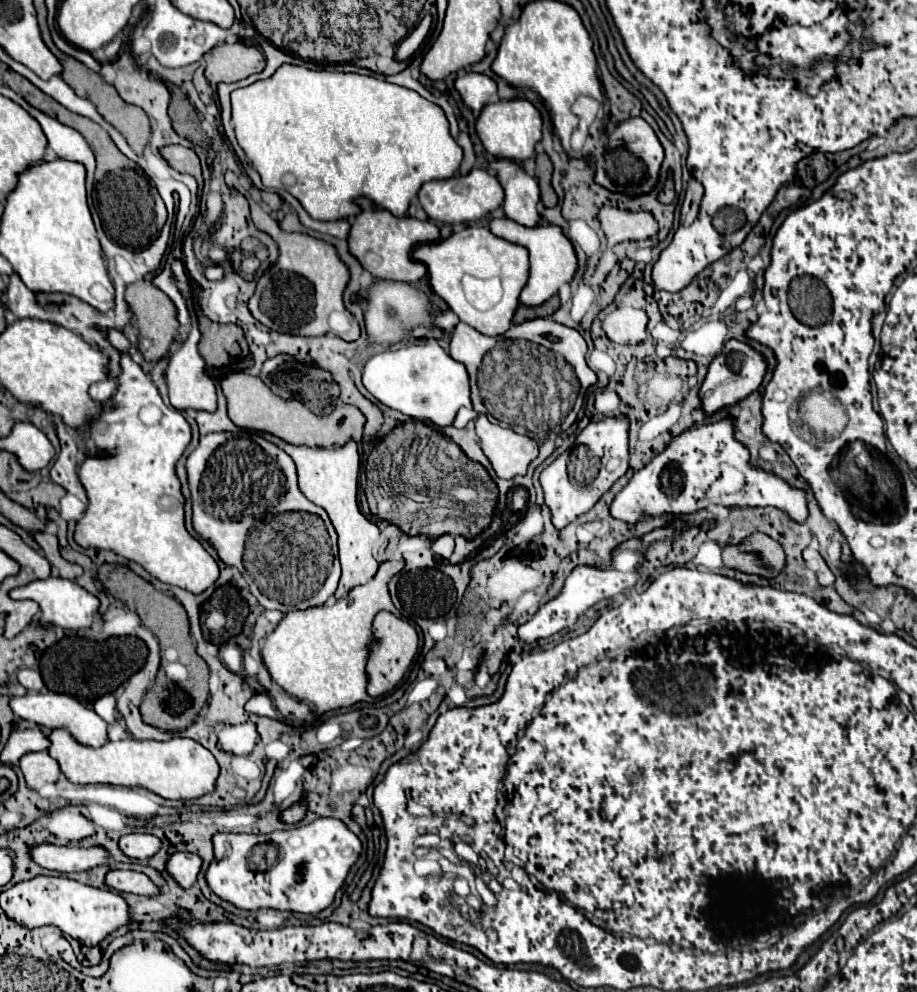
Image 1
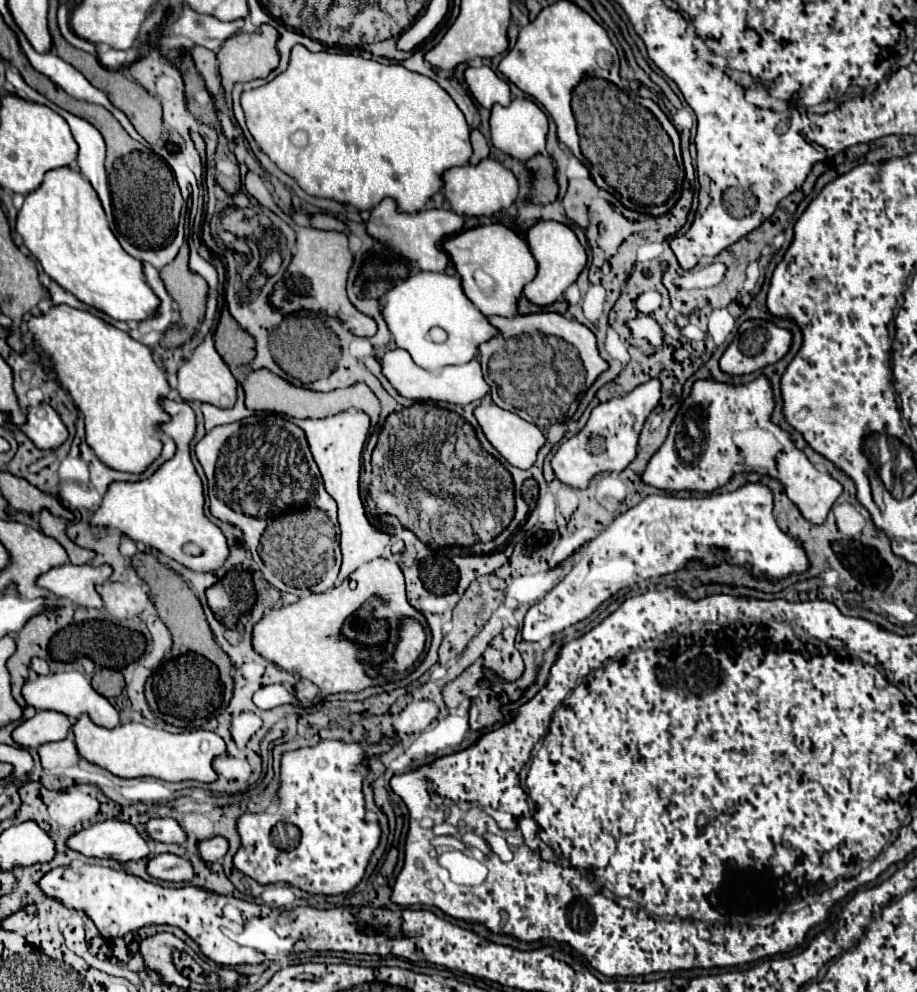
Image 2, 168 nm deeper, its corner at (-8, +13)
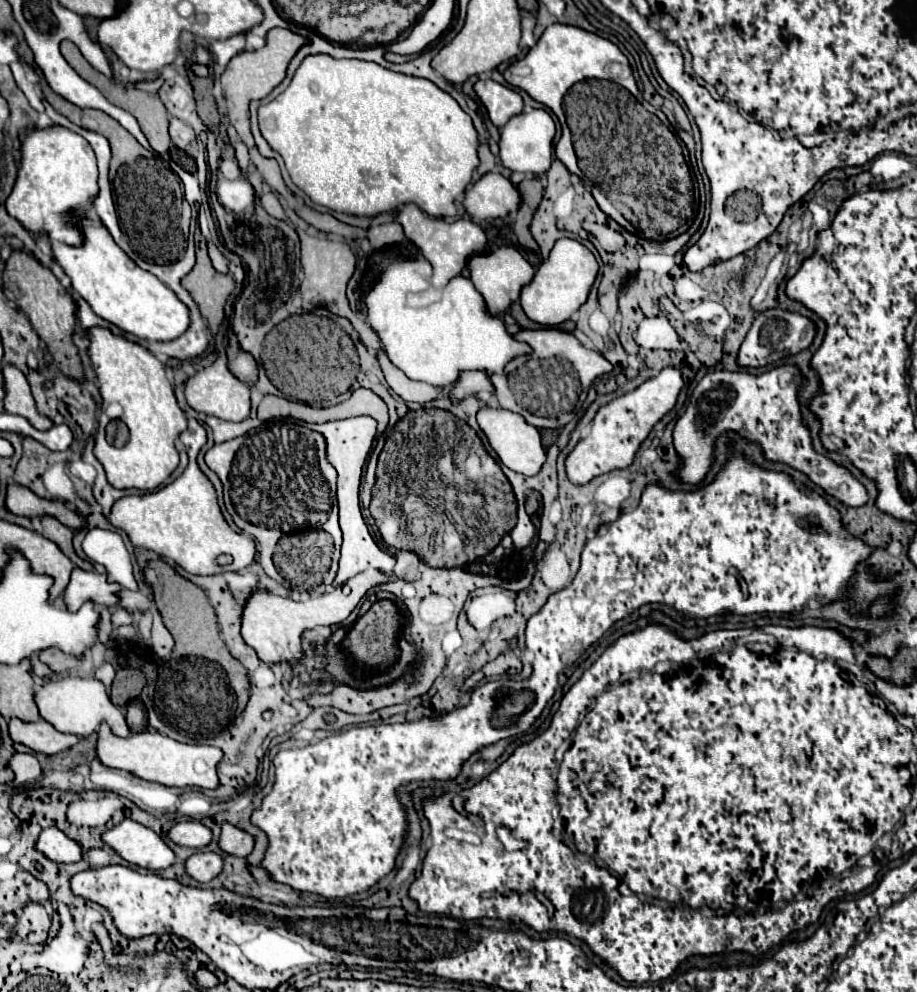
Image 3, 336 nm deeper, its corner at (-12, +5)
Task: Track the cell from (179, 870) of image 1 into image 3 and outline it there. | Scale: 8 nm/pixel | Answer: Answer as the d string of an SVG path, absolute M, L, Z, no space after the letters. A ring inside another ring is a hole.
M223 822L219 846L233 856L249 856L255 846L255 836L251 836L249 832L245 832L243 828L239 828L231 822Z

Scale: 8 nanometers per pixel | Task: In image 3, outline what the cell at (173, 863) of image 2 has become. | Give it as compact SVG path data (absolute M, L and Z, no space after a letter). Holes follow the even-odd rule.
M197 852L185 862L187 874L199 882L209 882L223 870L223 856L217 852Z

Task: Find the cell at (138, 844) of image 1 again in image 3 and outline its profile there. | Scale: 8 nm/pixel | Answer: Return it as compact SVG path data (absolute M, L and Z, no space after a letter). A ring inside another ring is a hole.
M179 822L169 830L169 836L175 844L189 848L205 848L213 840L213 830L203 822Z

